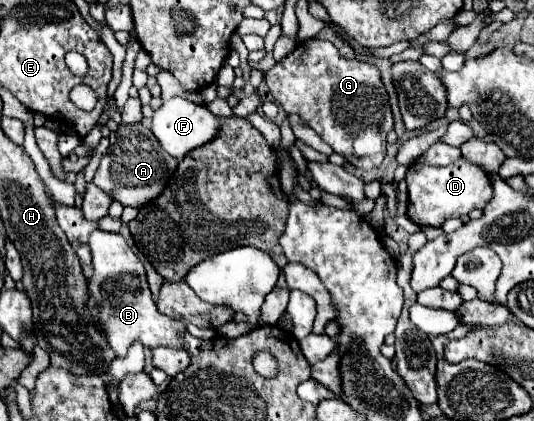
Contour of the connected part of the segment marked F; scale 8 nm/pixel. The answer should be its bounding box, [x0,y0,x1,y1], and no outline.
[152,96,218,160]

